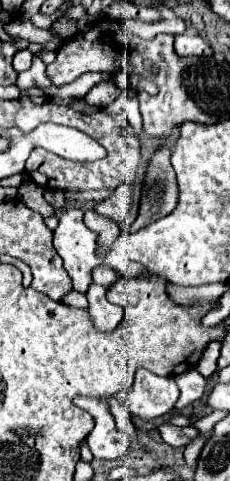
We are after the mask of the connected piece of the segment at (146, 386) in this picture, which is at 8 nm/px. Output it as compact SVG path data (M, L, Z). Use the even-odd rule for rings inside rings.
M138 370L126 406L134 416L152 420L172 412L178 396L180 392L174 378L162 378L148 370Z

